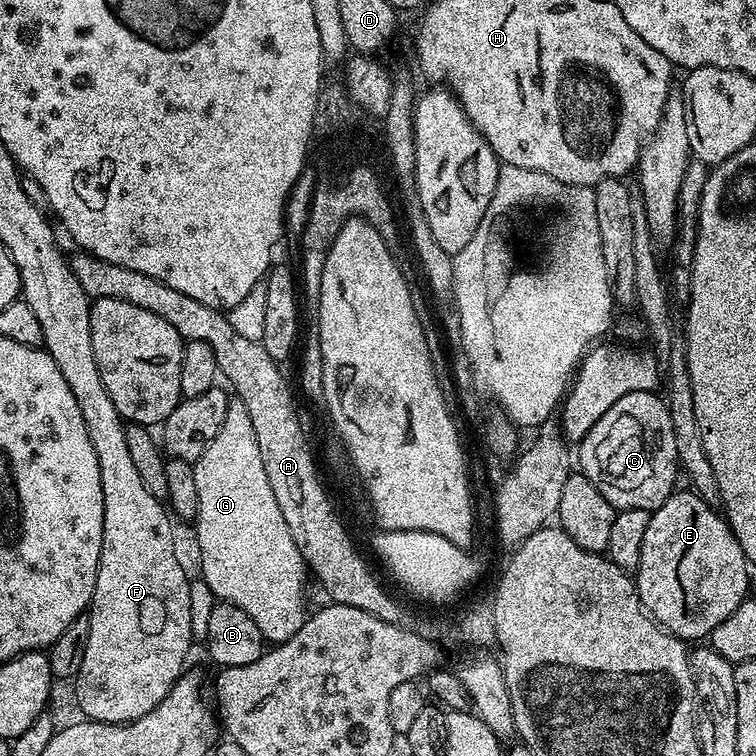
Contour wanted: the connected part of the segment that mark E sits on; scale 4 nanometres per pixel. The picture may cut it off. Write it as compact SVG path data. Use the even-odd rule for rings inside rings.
M676 490L652 512L650 526L642 541L642 562L634 574L636 589L644 611L662 628L685 642L711 637L718 622L726 622L734 610L749 595L748 571L750 565L732 527L713 505L707 504L691 490Z

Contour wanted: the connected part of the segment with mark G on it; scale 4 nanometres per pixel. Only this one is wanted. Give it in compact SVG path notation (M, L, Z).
M239 402L229 403L226 418L222 422L218 434L194 462L194 486L198 486L198 510L194 517L196 544L200 547L200 572L204 575L205 586L216 595L215 599L217 601L233 604L242 610L246 610L246 614L250 614L250 618L254 618L254 622L258 622L258 630L262 630L265 641L278 645L291 638L294 634L298 634L298 630L306 619L306 611L304 612L306 565L300 553L300 547L297 546L290 534L290 526L286 526L286 518L282 518L282 510L278 510L278 502L274 499L274 490L270 490L270 481L267 480L266 470L262 466L262 454L258 450L258 438L254 438L254 426L250 422L250 414L244 404Z

